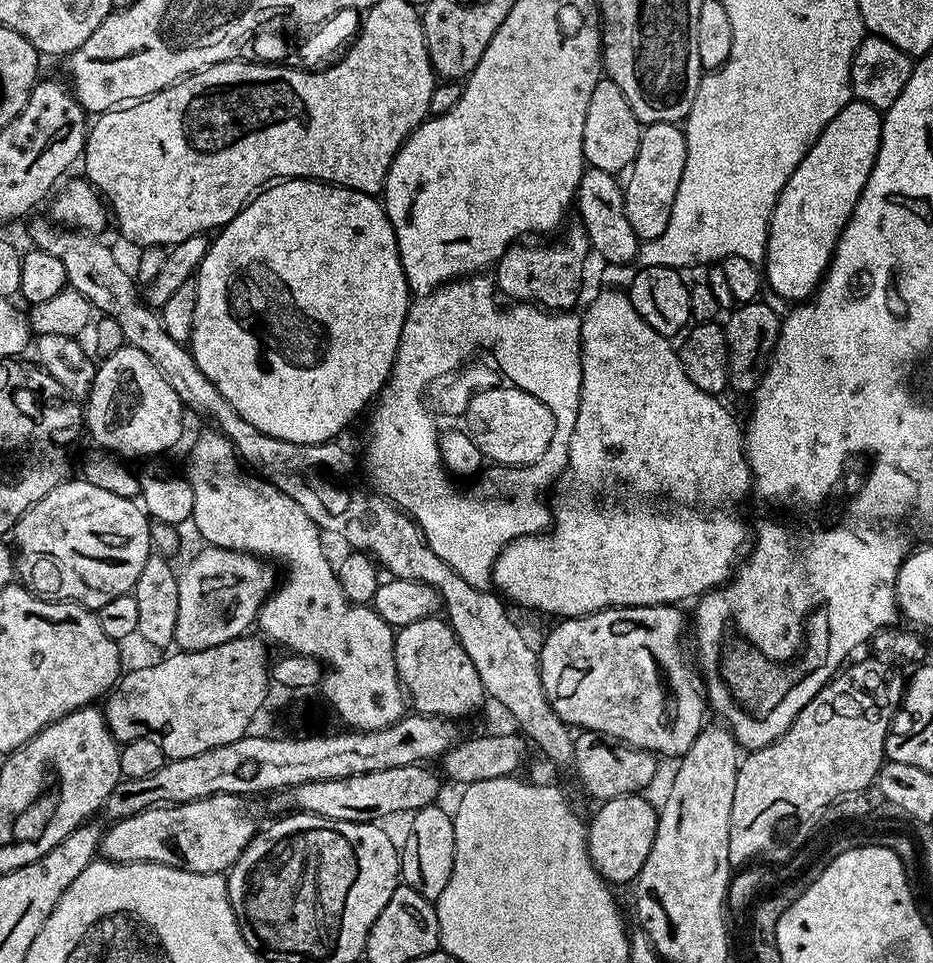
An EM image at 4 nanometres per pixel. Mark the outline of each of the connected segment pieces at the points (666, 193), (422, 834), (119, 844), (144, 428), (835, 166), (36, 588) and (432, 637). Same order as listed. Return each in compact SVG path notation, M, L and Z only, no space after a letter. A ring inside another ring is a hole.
M652 123L643 127L639 142L639 152L630 169L631 178L624 189L626 216L639 241L660 237L669 225L670 211L678 183L686 164L686 140L683 129L672 123Z
M439 803L427 804L425 808L419 808L417 812L411 813L412 825L408 828L408 837L399 849L400 853L400 874L403 883L409 884L414 891L422 894L422 898L435 902L446 890L446 882L450 882L450 870L454 870L454 822L453 813L440 808Z
M218 794L210 798L198 798L185 804L169 804L159 808L147 808L130 818L109 823L101 835L99 855L114 864L165 864L187 872L224 874L235 864L258 831L258 823L248 809L249 801L242 796Z
M120 346L99 361L92 390L86 398L86 432L104 447L101 449L121 458L156 456L159 452L168 452L179 442L180 435L184 432L184 416L186 417L186 409L174 392L174 386L166 382L158 366L154 366L154 362L150 362L142 350Z
M853 98L845 108L838 110L802 162L798 162L794 174L790 174L772 211L768 254L762 265L767 287L785 302L803 302L819 288L838 238L868 184L881 138L881 109Z
M69 478L54 486L42 502L38 502L16 524L14 529L14 568L25 576L27 587L35 595L57 602L81 604L99 610L119 596L129 595L142 574L142 566L153 555L150 517L135 499L118 498L82 478Z
M434 615L410 622L395 633L394 643L396 672L410 697L411 707L413 704L419 715L461 718L478 711L480 703L485 703L482 678L478 678L478 670L474 670L466 650L460 648L460 640L447 619Z

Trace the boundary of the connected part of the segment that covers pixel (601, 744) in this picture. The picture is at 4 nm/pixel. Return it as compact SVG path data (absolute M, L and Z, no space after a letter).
M581 731L575 737L574 743L576 746L576 755L574 757L576 776L580 779L581 786L596 799L596 802L603 802L610 798L618 798L619 796L635 796L648 790L644 788L650 787L656 780L657 757L653 753L641 748L631 748L629 744L609 742L598 732Z

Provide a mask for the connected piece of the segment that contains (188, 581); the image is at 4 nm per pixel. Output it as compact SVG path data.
M211 546L201 549L178 572L178 622L174 644L185 652L206 650L245 635L251 629L248 627L256 624L256 615L278 584L277 569L261 557Z

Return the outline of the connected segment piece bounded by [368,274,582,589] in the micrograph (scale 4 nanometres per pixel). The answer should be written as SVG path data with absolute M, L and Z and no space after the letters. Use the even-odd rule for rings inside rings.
M473 274L441 284L436 291L419 297L409 307L396 351L396 364L375 405L377 408L372 416L372 437L368 440L368 468L372 471L371 479L375 487L419 524L424 541L428 543L430 550L434 550L434 554L438 554L438 558L442 558L442 562L446 562L446 566L450 566L462 579L470 582L470 586L482 589L487 589L492 584L494 562L511 540L517 540L519 536L535 536L551 525L554 512L551 507L548 509L544 492L557 480L562 470L568 468L568 451L574 434L574 422L578 422L582 390L581 317L572 310L549 310L519 302L508 306L512 308L503 312L496 308L494 284L486 277L484 274ZM479 348L489 348L503 379L505 376L508 379L505 381L511 387L520 388L544 402L557 422L553 441L545 456L532 466L503 469L503 474L493 482L488 496L459 492L448 481L449 473L440 459L438 431L432 425L432 416L424 405L424 391L427 390L428 383L439 376L447 377L461 366L467 365Z

